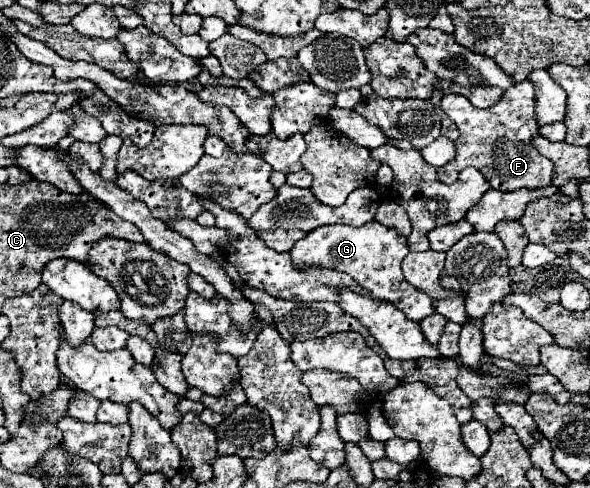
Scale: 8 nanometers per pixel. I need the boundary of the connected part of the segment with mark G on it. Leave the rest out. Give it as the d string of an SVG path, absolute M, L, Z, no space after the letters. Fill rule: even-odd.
M367 222L365 226L349 226L349 224L331 224L331 226L319 226L317 230L309 232L303 240L295 242L291 256L297 266L309 264L309 266L325 266L339 272L349 274L359 286L369 290L375 298L393 302L401 312L405 312L407 318L419 322L425 316L433 314L435 308L431 304L431 298L423 294L421 290L415 290L411 284L405 282L401 272L401 260L409 254L407 238L403 238L397 230L387 228L379 222Z

